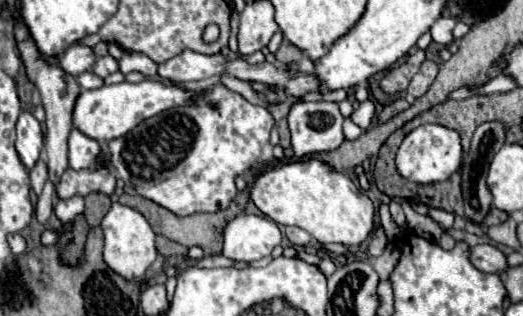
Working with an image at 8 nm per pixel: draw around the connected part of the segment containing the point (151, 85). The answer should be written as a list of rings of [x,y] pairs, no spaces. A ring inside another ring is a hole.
[[[145,78],[139,84],[129,84],[129,82],[119,82],[113,86],[103,84],[97,90],[81,90],[75,110],[73,110],[73,122],[89,138],[105,142],[105,140],[113,140],[113,138],[127,134],[137,124],[141,124],[143,120],[147,120],[163,110],[177,108],[177,106],[193,106],[193,100],[207,92],[209,90],[187,90],[177,84],[159,82],[159,80],[151,80],[151,78]]]

